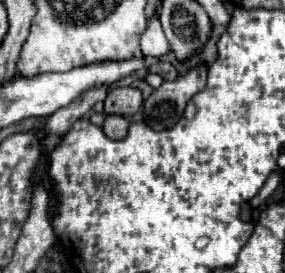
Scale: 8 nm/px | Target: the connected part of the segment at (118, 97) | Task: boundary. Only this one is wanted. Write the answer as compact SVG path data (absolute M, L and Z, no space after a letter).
M112 88L104 100L104 114L118 114L130 118L138 112L142 94L138 88Z

